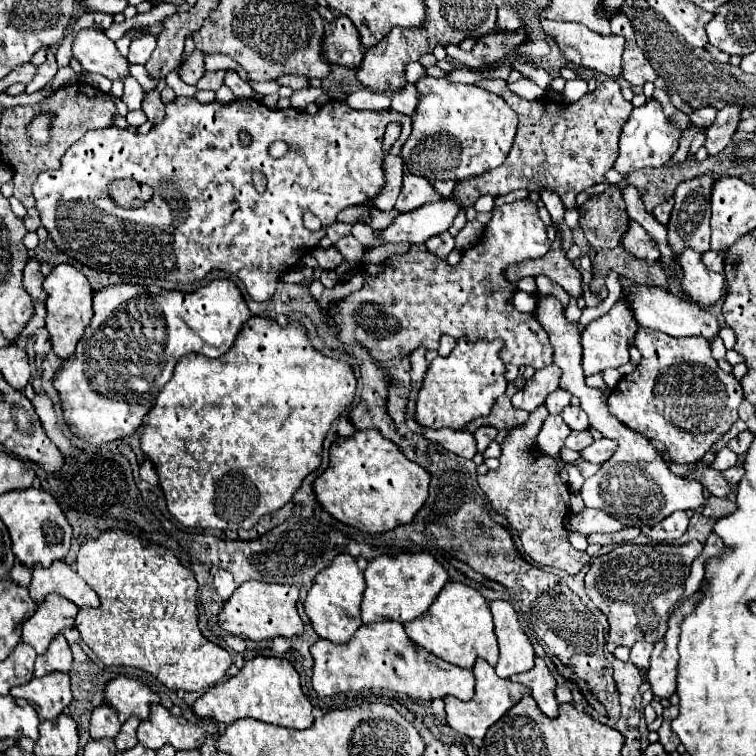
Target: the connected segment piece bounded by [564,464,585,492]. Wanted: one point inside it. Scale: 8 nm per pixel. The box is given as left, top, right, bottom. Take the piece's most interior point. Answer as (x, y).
(576, 480)

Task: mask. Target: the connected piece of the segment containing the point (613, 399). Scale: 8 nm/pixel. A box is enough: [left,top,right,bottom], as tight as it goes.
[609,329,743,463]

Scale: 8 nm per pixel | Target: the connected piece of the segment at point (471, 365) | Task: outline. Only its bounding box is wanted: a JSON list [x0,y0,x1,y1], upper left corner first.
[415,337,507,429]

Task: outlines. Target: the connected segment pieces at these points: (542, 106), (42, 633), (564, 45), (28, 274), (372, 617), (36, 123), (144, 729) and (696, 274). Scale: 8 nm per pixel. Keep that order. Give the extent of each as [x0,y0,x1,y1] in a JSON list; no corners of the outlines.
[[453,79,633,209],[23,595,79,655],[541,19,625,79],[23,257,47,303],[361,553,449,623],[27,113,53,145],[137,705,205,749],[679,249,725,305]]

